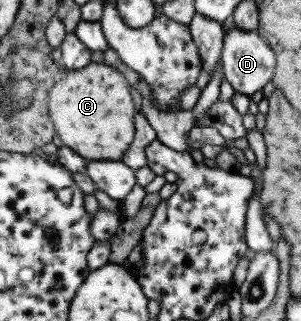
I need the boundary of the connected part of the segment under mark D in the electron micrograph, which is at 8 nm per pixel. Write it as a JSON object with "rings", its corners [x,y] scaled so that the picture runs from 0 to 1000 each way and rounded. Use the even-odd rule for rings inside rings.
{"rings":[[[781,78],[744,109],[738,215],[777,283],[837,302],[847,283],[860,283],[900,246],[900,227],[914,227],[907,202],[914,202],[907,159],[844,93],[804,93]]]}

